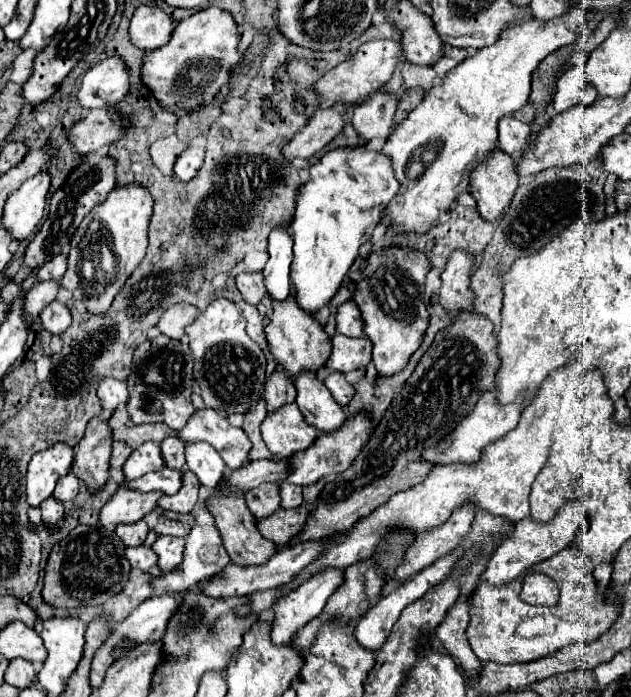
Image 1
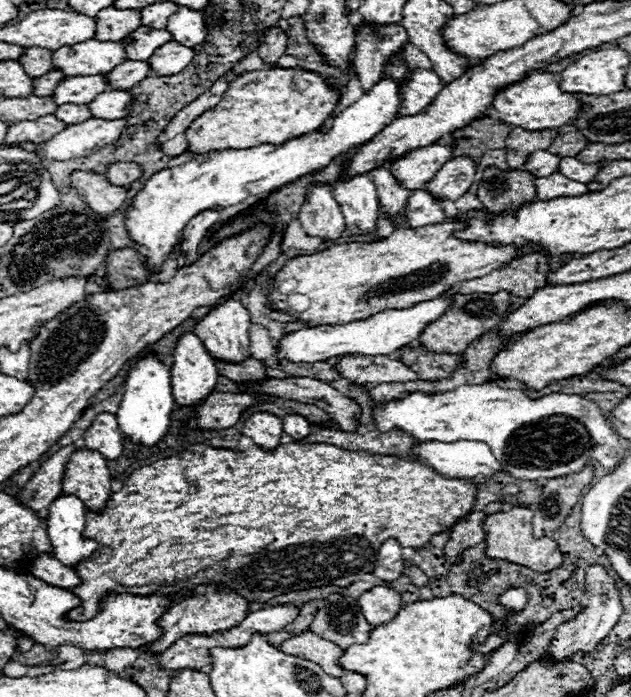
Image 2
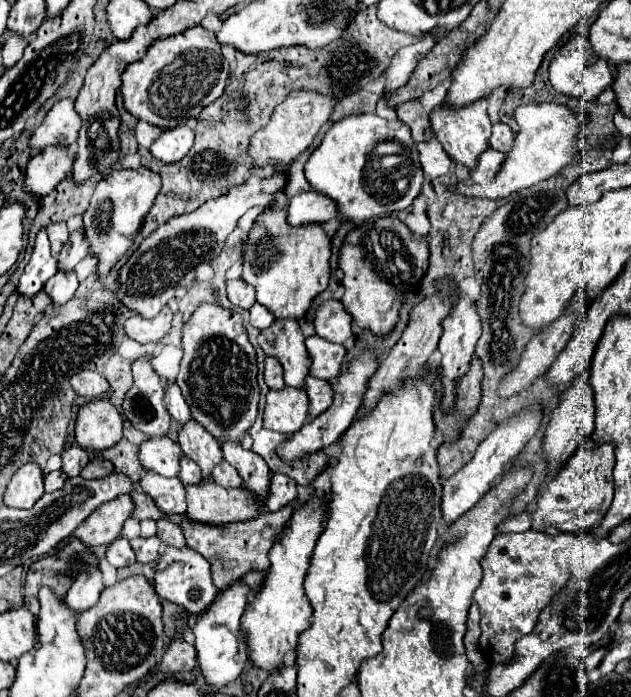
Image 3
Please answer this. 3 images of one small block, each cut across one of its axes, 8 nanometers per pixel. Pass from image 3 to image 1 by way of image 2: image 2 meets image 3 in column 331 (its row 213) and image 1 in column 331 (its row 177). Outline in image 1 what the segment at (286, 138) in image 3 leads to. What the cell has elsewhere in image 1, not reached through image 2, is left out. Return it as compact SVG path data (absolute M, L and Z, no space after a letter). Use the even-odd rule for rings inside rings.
M398 36L386 38L386 40L370 40L370 42L362 44L354 52L354 56L350 56L346 62L338 64L330 72L326 72L316 82L316 88L318 88L320 98L322 98L320 102L324 106L330 106L336 100L342 100L342 102L358 102L360 98L370 96L372 92L376 92L382 84L386 84L390 80L392 72L400 64L402 54L404 54L404 48L402 48L402 40Z

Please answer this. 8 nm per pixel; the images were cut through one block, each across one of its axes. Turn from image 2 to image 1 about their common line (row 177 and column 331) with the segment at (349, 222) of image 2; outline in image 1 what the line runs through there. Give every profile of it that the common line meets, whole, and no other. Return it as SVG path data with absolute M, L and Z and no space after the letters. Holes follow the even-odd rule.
M336 334L332 338L332 354L326 368L336 372L352 372L372 362L372 342L368 338L350 338Z

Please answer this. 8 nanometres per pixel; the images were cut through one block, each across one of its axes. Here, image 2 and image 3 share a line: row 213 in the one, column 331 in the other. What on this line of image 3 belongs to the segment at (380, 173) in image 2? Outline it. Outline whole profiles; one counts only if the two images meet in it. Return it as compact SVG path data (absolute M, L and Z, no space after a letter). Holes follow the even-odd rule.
M312 376L306 378L306 394L310 398L310 416L312 418L322 414L332 404L332 398L334 398L332 384L326 380L312 378Z

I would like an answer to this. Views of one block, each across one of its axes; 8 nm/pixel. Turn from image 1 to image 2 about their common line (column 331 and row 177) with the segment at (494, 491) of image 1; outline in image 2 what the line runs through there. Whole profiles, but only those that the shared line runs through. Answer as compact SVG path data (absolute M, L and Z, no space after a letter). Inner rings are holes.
M560 172L548 176L548 178L538 178L536 180L536 194L538 200L552 200L560 196L584 196L588 194L588 186L574 182Z

